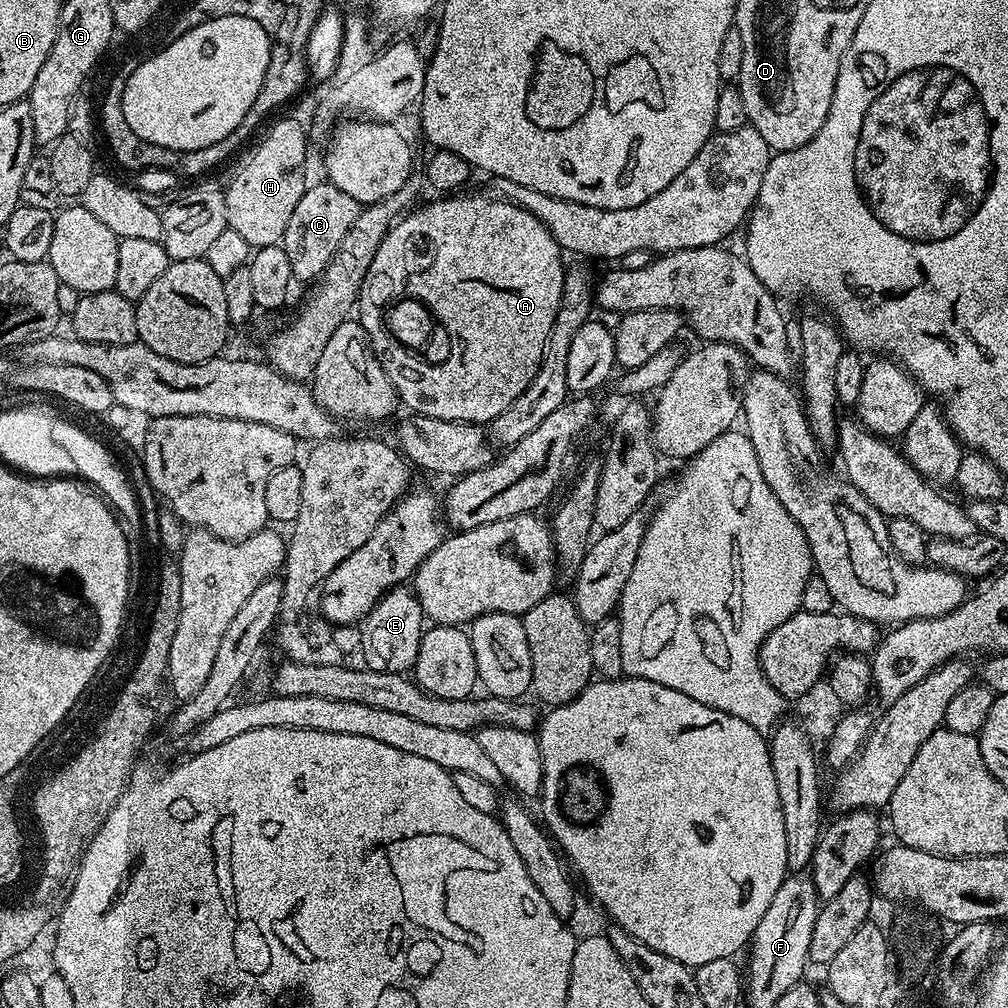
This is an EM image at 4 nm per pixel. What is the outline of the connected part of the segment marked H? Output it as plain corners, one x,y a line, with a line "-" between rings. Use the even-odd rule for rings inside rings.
275,120
267,125
268,133
259,137
260,145
249,154
248,161
224,192
228,227
238,230
253,249
283,241
294,206
298,206
310,180
308,136
303,126
296,120

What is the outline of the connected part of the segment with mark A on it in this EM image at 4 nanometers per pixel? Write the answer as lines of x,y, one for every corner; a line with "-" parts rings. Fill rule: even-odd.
464,194
436,198
440,200
409,211
389,227
376,251
376,260
388,260
388,269
384,272
384,280
377,284
375,271
365,274
358,301
358,319
366,330
373,354
394,386
399,403
403,407
405,404
409,413
484,426
526,390
540,369
546,338
550,326
554,326
554,314
560,309
566,264
560,261
560,244
530,210
495,194
460,195
-
412,272
428,272
428,285
422,300
439,327
448,331
448,357
441,364
428,364
425,368
420,368
420,360
416,357
419,355
398,343
385,324
385,305
412,292

